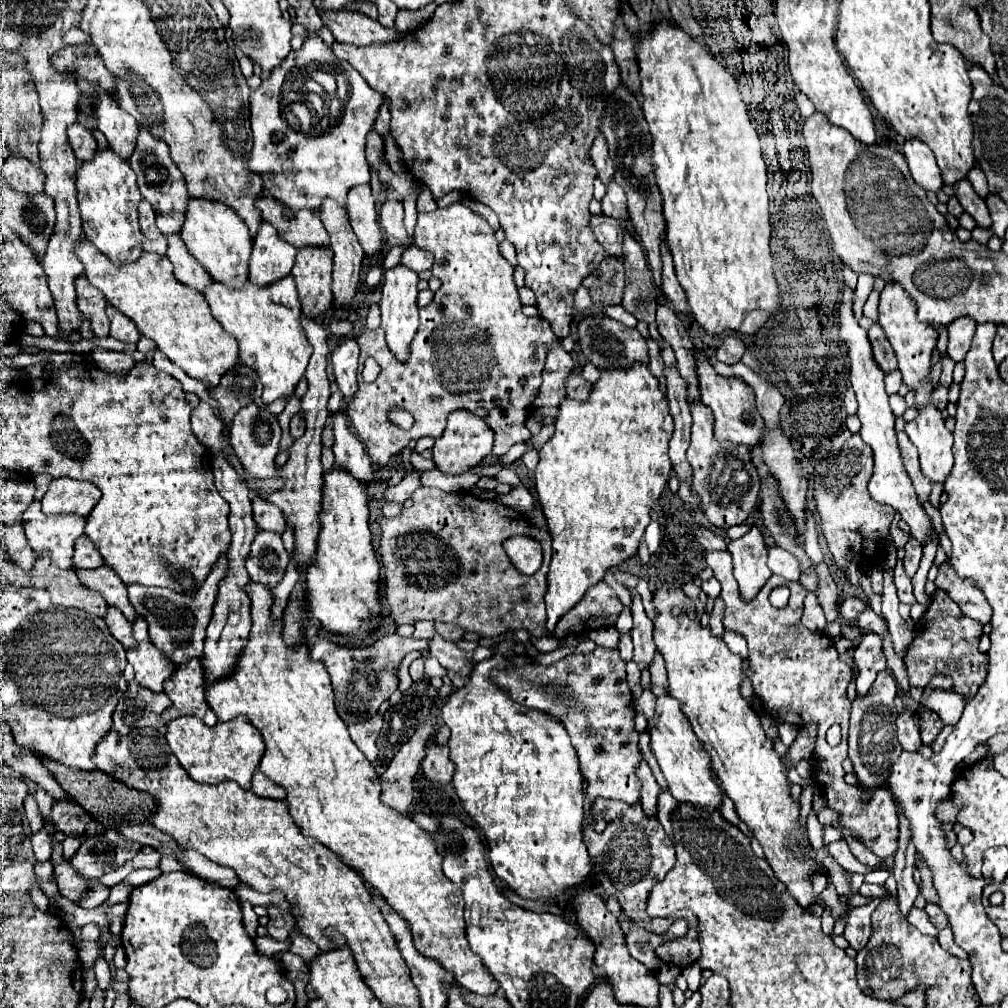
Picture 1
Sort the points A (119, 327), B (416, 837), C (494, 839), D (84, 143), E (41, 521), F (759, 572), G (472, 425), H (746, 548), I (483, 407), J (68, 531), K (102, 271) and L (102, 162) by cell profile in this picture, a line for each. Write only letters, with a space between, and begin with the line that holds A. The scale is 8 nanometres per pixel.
A
B
C
D
E J
F H
G
I
K
L

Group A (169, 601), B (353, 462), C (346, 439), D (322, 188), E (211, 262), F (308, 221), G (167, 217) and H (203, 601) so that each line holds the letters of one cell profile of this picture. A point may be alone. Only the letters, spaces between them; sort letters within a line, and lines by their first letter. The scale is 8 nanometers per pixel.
A H
B C
D
E
F
G

